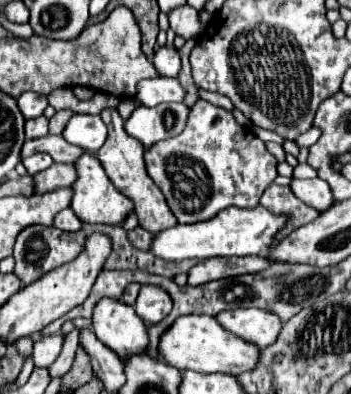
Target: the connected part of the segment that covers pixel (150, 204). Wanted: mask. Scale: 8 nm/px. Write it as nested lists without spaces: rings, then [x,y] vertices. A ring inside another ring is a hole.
[[[105,109],[101,111],[101,117],[109,129],[109,137],[105,141],[105,145],[99,149],[97,157],[103,165],[103,169],[107,171],[109,179],[113,181],[113,185],[133,201],[135,205],[135,215],[139,219],[139,225],[143,229],[147,229],[151,235],[157,235],[157,231],[163,229],[171,229],[173,225],[179,225],[179,221],[175,219],[175,215],[171,213],[161,189],[153,183],[153,179],[147,175],[145,171],[145,161],[143,161],[143,145],[133,139],[131,135],[127,135],[127,131],[123,129],[123,119],[119,117],[119,113],[115,109]]]

